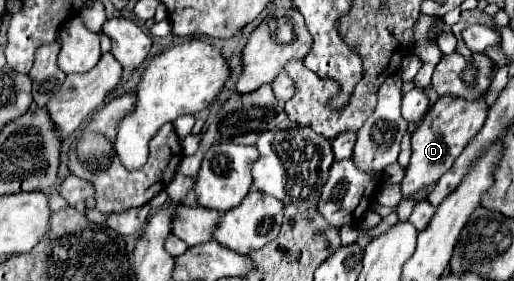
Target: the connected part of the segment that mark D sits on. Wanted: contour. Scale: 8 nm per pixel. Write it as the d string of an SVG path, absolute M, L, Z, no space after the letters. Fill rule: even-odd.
M439 98L437 104L431 108L427 118L417 126L415 134L411 136L411 160L407 166L407 174L401 182L401 194L411 196L429 184L435 184L443 172L451 168L455 158L463 152L467 142L481 130L483 122L487 118L487 106L485 98L479 98L475 102L459 100L459 98Z

